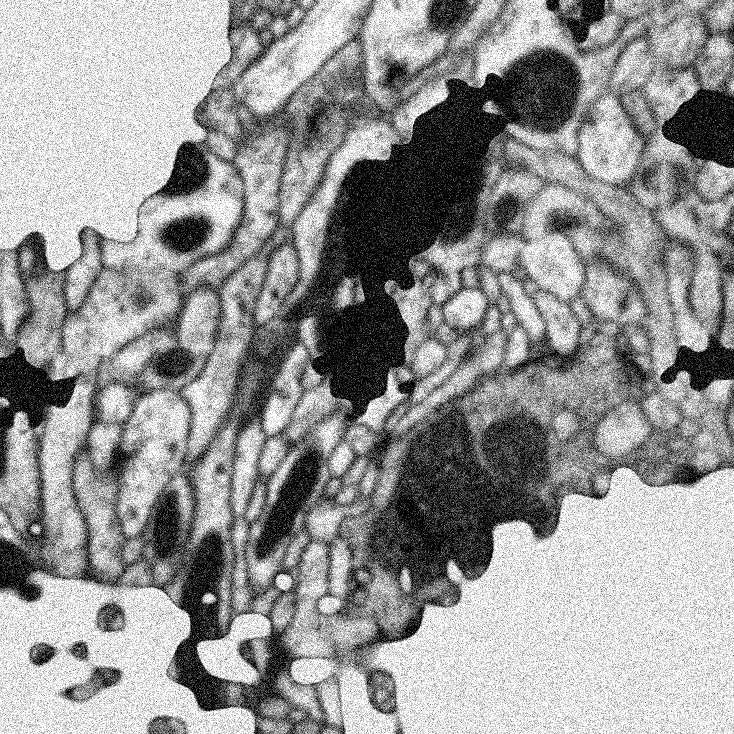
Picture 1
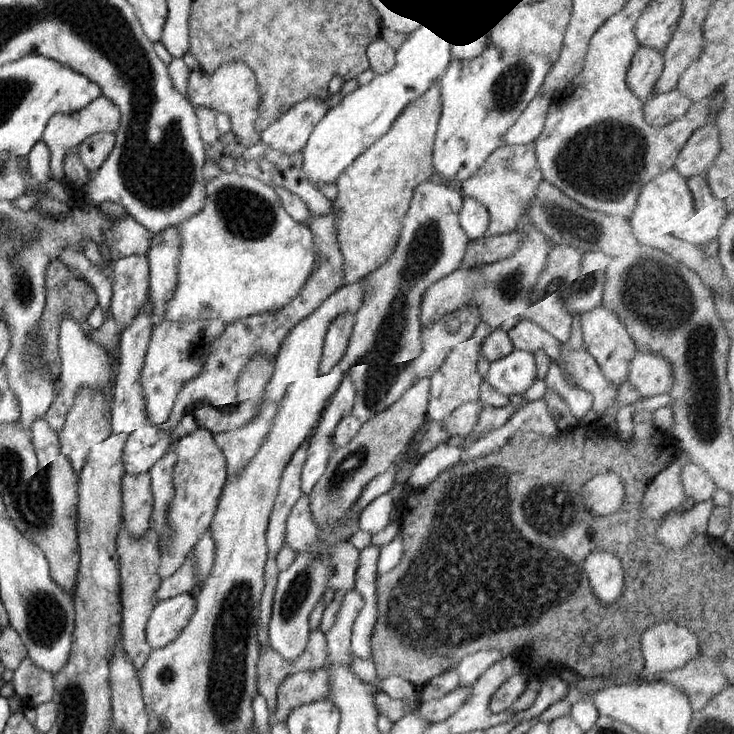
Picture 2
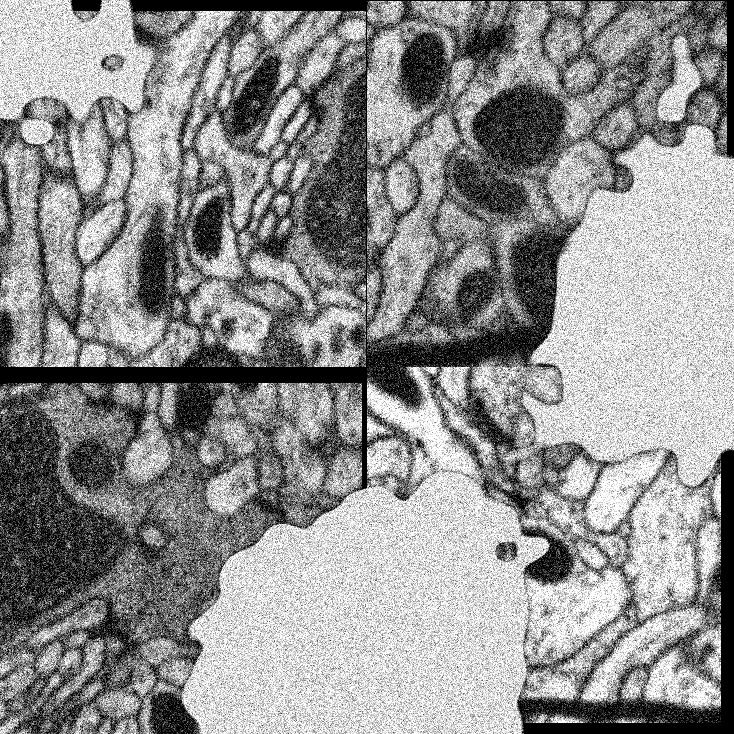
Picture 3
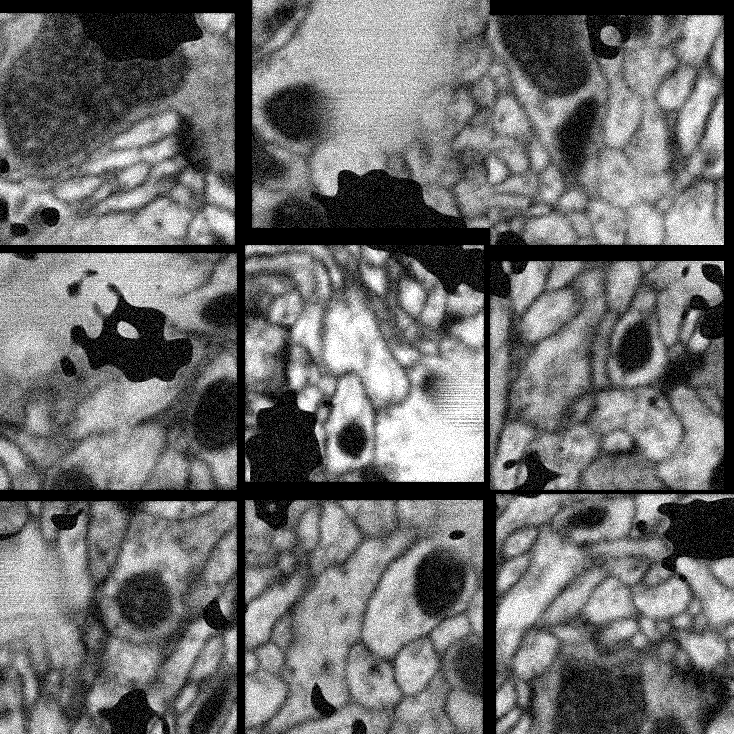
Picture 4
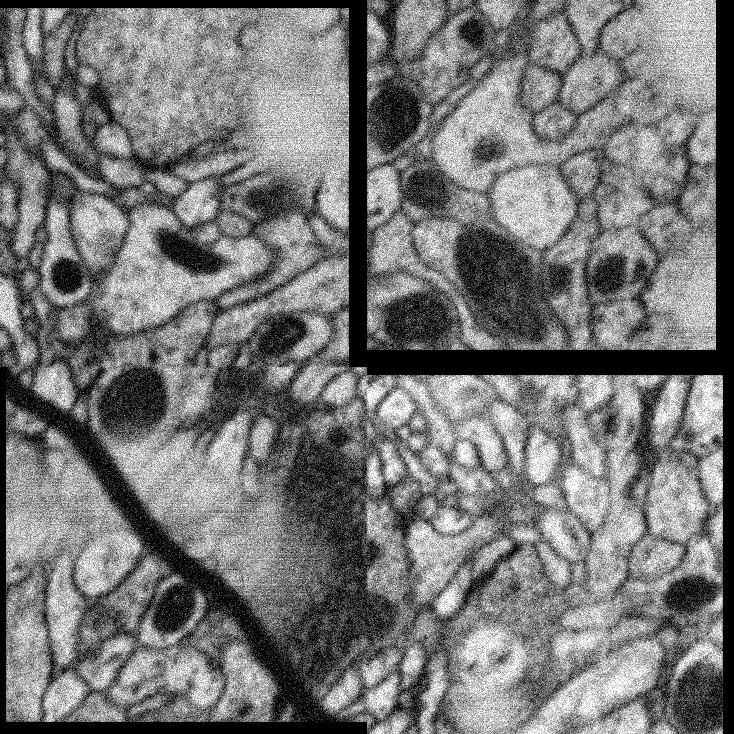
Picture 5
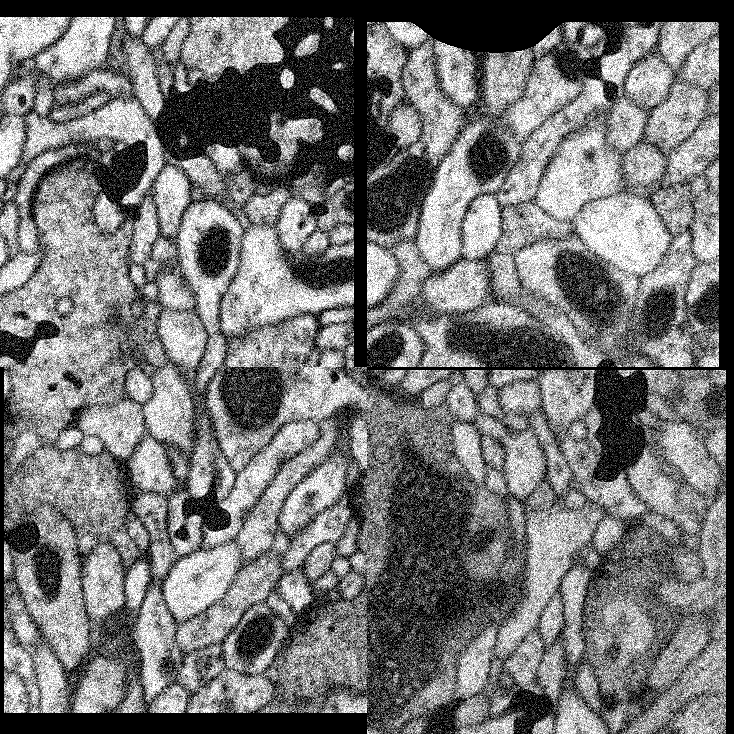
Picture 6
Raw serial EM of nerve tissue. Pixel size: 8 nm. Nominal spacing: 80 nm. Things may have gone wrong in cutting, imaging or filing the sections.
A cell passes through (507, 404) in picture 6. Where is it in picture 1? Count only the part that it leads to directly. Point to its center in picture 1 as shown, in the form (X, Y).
(466, 310)

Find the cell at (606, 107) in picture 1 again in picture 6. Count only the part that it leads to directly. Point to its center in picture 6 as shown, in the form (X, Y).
(623, 230)

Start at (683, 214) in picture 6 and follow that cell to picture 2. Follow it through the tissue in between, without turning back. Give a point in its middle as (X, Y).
(701, 150)

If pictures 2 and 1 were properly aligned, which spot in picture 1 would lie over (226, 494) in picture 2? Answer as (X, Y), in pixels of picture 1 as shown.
(187, 451)

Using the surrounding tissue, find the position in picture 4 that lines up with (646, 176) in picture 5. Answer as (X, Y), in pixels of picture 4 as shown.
(451, 144)

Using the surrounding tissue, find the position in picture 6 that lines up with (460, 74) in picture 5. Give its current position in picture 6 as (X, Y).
(556, 105)

